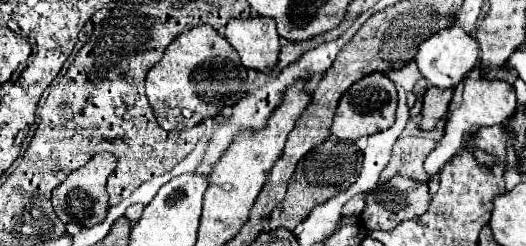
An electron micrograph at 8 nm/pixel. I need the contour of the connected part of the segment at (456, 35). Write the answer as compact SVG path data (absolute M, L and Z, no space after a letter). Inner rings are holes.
M459 25L443 29L441 33L435 33L435 37L423 41L423 45L419 45L419 51L415 55L415 63L423 73L423 77L431 85L441 89L457 87L467 77L467 73L473 67L477 67L477 61L479 61L479 43L471 35L467 35Z

